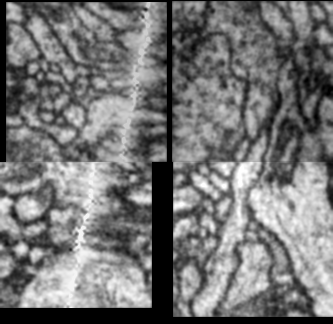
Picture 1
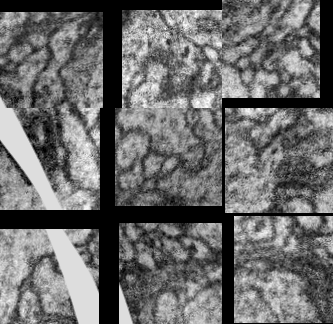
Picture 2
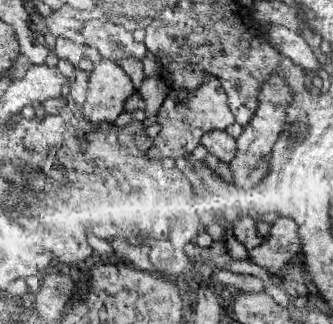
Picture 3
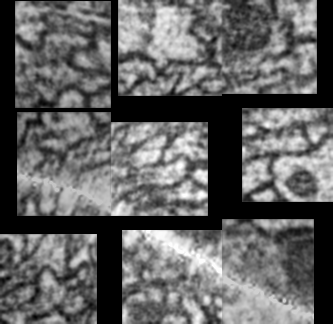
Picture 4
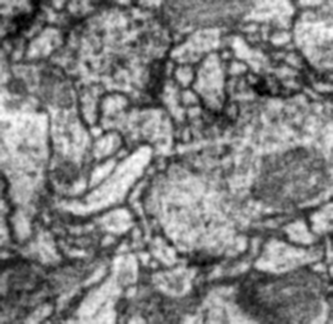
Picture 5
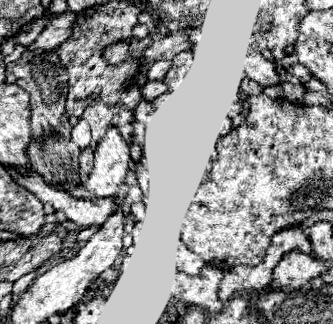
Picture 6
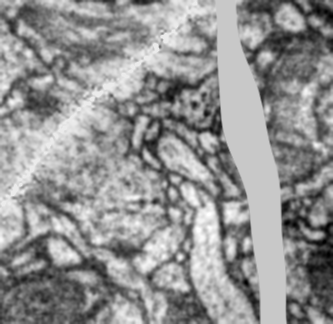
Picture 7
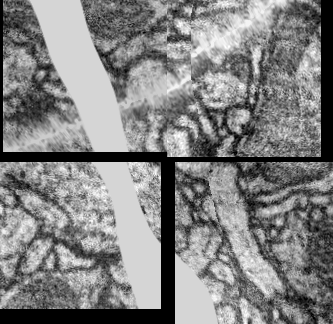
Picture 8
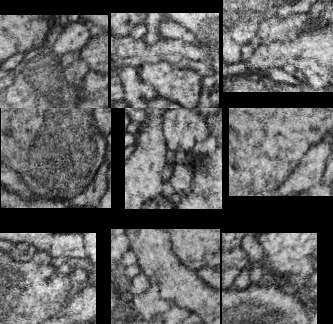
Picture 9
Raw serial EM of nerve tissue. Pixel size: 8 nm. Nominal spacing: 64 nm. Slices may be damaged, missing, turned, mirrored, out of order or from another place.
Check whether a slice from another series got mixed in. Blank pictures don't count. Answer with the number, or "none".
4

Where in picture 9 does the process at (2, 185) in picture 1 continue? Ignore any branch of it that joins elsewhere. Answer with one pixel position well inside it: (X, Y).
(259, 128)

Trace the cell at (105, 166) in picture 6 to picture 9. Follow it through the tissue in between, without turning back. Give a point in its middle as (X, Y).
(181, 124)

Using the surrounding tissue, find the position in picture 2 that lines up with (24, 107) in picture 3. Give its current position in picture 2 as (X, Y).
(298, 77)

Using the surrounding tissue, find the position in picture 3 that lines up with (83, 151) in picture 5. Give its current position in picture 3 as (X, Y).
(247, 146)

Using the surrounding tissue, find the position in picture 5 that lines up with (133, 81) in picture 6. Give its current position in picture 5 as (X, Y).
(156, 87)

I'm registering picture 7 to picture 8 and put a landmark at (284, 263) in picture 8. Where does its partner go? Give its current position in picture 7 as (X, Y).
(250, 283)

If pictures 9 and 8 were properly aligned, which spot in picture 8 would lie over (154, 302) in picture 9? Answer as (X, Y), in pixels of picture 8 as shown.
(211, 281)

